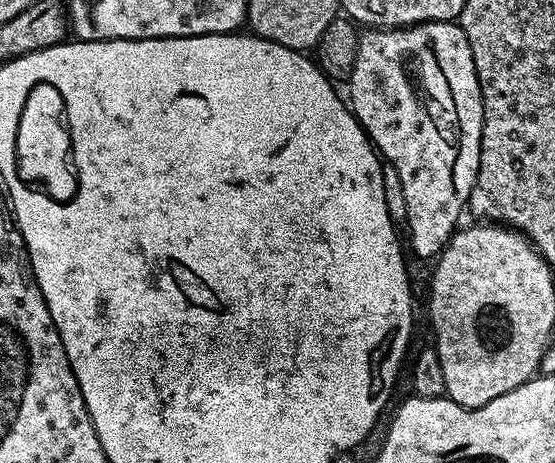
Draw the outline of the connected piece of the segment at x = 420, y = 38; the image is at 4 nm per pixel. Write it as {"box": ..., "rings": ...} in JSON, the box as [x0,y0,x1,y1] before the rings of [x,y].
{"box":[349,21,483,259],"rings":[[[448,21],[445,23],[417,23],[413,27],[388,27],[386,29],[367,29],[359,36],[357,45],[357,61],[353,61],[353,73],[349,80],[351,86],[351,99],[349,106],[355,112],[355,118],[367,132],[368,139],[371,140],[376,151],[386,162],[397,169],[397,177],[401,177],[401,189],[403,190],[403,200],[407,210],[405,220],[405,231],[408,235],[408,242],[411,244],[412,254],[425,259],[436,258],[447,246],[451,236],[455,234],[460,226],[459,218],[467,207],[467,198],[471,195],[471,190],[477,177],[479,168],[479,154],[481,153],[481,129],[483,128],[483,102],[479,92],[479,78],[473,65],[473,53],[469,49],[469,41],[465,33],[459,27],[458,22]]]}

